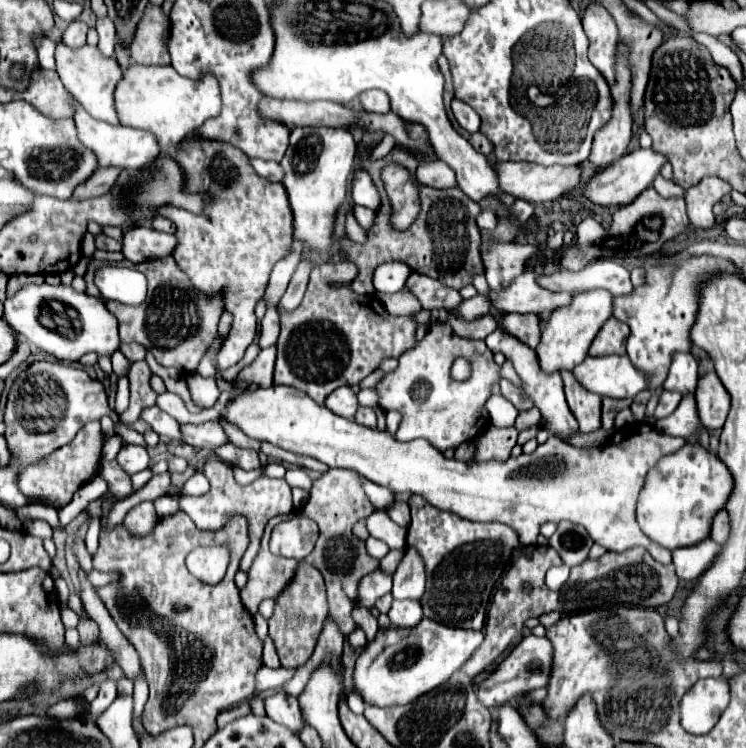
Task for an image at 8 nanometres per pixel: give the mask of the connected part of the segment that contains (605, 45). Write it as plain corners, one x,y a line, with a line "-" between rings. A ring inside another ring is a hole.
590,4
582,18
584,32
590,40
588,58
600,70
610,86
616,84
616,46
618,46
618,28
614,18
600,6

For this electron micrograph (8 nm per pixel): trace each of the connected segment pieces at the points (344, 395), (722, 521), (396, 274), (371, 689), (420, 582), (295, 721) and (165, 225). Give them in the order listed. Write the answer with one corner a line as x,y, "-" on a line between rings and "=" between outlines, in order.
340,386
336,388
328,398
326,398
326,406
334,412
334,414
340,414
340,416
346,416
346,418
354,418
360,404
358,404
358,398
356,398
356,392
350,388
350,386
=
720,510
716,516
714,516
714,522
712,522
712,530
710,530
710,538
718,544
724,544
726,538
730,534
730,524
728,524
728,512
726,510
=
386,262
376,268
374,272
374,288
382,294
396,294
404,288
408,276
410,276
410,266
402,262
=
424,618
414,628
392,628
384,634
378,632
374,642
370,642
356,660
354,690
364,698
366,704
372,706
386,708
394,704
410,704
418,696
450,680
452,674
470,660
482,640
482,632
450,628
430,618
=
406,548
404,558
394,572
392,596
396,600
420,600
424,596
424,584
426,576
420,554
414,548
=
278,690
276,694
264,700
264,706
266,706
266,714
278,724
286,724
294,732
302,728
302,714
300,714
300,704
296,696
290,696
284,690
=
154,216
154,218
150,220
150,226
152,226
154,230
160,230
160,232
168,232
168,234
174,232
174,224
172,224
168,218
164,218
164,216

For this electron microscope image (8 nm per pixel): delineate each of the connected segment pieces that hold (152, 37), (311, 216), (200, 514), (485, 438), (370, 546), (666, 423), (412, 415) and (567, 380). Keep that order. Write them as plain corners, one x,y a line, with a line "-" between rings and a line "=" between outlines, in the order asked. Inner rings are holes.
148,4
142,22
138,24
134,44
130,46
132,60
136,64
170,64
170,54
166,46
168,32
168,16
160,6
=
296,126
290,132
290,148
280,166
284,170
284,188
294,214
294,238
310,252
324,254
332,246
336,214
344,204
354,174
356,142
344,128
=
210,458
206,460
206,478
210,480
210,492
204,494
204,496
198,496
198,498
188,498
188,496
182,496
180,498
180,510
184,510
198,528
204,528
204,530
216,530
216,528
222,528
230,514
244,514
250,522
250,546
242,558
242,564
240,564
240,570
248,572
258,548
260,548
260,538
262,538
262,532
264,532
264,526
270,518
278,516
278,514
288,514
292,512
292,492
290,492
290,486
284,478
268,478
268,476
262,476
258,480
254,480
252,484
238,484
234,480
234,472
230,466
226,466
224,462
220,462
218,458
=
488,426
476,440
476,452
474,452
474,462
488,462
488,460
498,460
504,462
510,458
510,450
516,444
516,428
494,428
=
370,536
370,538
366,540
366,550
368,550
368,554
370,554
370,556
374,556
374,558
378,558
378,560
380,560
380,558
384,558
384,556
388,554
388,550
390,550
390,548
388,548
388,544
386,544
386,542
376,540
376,538
372,538
372,536
=
684,394
680,406
674,410
664,420
656,422
656,428
670,434
670,436
682,436
690,444
698,444
698,432
702,426
698,410
696,410
696,400
694,394
=
436,322
428,326
428,334
418,346
400,356
398,368
386,374
376,386
380,394
378,406
386,412
396,410
402,414
402,422
396,432
398,440
406,442
424,438
436,450
444,452
474,440
488,424
490,416
486,400
492,396
494,382
500,382
500,366
494,362
486,344
482,340
464,340
454,336
450,324
-
458,356
468,356
472,362
472,376
462,384
450,380
450,366
=
562,370
564,380
564,392
568,406
574,414
574,418
580,424
582,432
594,432
600,428
600,396
594,396
594,392
586,392
586,388
580,388
578,380
574,380
570,370

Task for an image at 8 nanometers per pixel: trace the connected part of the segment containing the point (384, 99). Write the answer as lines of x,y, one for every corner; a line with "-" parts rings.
370,90
370,92
362,92
358,96
360,106
366,112
378,112
378,114
386,114
390,112
390,100
382,90

